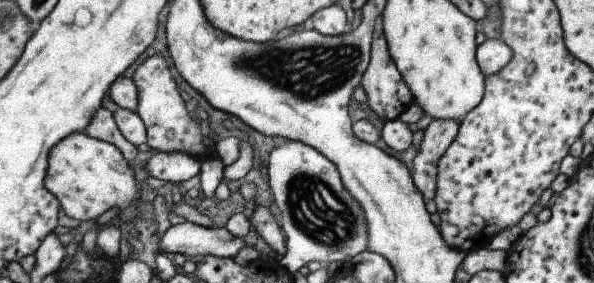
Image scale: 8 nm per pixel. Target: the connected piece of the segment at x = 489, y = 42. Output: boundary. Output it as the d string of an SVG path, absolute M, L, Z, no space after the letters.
M488 38L476 46L475 58L485 80L509 62L511 49L500 38Z

